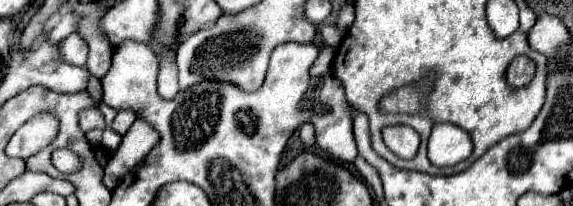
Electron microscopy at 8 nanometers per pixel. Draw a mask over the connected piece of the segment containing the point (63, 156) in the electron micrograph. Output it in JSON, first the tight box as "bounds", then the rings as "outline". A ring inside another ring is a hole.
{"bounds":[52,150,82,172],"outline":[[[56,150],[52,154],[52,162],[60,172],[74,172],[78,170],[78,166],[82,166],[82,158],[70,154],[70,150]]]}

